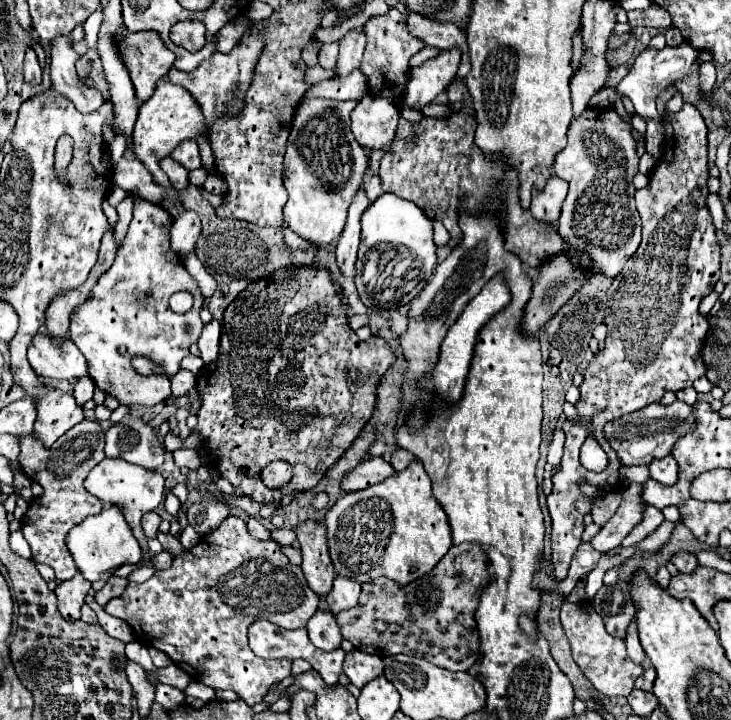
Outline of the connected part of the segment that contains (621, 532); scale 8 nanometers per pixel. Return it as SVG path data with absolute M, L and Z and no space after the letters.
M630 483L622 493L622 503L614 517L600 529L598 535L592 537L592 547L600 553L606 553L622 543L622 539L642 521L642 499L640 499L640 483Z

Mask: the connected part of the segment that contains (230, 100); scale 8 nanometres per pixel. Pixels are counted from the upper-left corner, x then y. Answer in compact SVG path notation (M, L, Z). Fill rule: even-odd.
M262 19L262 21L254 21L250 23L250 27L244 31L242 35L242 41L234 45L234 49L226 55L222 53L214 53L210 55L208 59L204 59L194 71L178 71L178 69L170 69L168 71L168 81L174 83L174 85L180 85L184 87L194 99L196 103L200 105L202 109L202 115L204 115L204 131L200 133L202 137L208 137L210 135L210 129L212 125L220 119L220 117L236 117L240 115L240 111L244 109L244 95L246 95L246 89L250 87L252 83L252 75L254 75L254 67L258 63L258 57L266 45L266 41L262 39L264 31L266 31L266 25L268 21Z

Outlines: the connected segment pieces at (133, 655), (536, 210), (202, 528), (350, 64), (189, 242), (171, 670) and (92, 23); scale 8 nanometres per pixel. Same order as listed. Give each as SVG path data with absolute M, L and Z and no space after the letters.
M138 640L129 642L126 644L125 653L129 659L142 666L147 673L151 673L156 669L151 660L146 644Z
M552 175L546 181L544 189L532 191L532 205L530 205L532 215L536 215L536 219L540 219L540 221L558 223L560 207L562 207L562 201L566 199L566 193L568 193L568 183L556 175Z
M202 499L200 503L194 503L188 507L188 525L196 529L198 535L206 535L214 531L226 517L228 507L216 499Z
M352 29L340 39L340 55L336 61L336 77L346 77L360 67L364 53L364 31Z
M182 211L172 223L170 231L170 247L184 261L188 253L196 249L196 241L200 237L200 217L194 211Z
M168 665L168 667L156 669L152 677L148 675L148 679L150 679L150 681L158 679L158 681L168 683L168 685L172 685L172 687L182 687L182 689L186 689L186 687L188 687L188 681L190 681L190 675L188 675L186 671L182 671L180 667L176 667L176 665Z
M98 7L98 9L94 11L94 17L84 23L84 31L86 31L84 41L86 41L88 47L94 47L94 45L96 45L96 41L98 41L98 29L100 29L102 19L104 19L104 9Z

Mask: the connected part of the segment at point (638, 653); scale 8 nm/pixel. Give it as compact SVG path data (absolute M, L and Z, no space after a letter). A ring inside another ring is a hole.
M632 621L632 623L630 623L630 627L628 627L626 645L628 645L628 657L630 657L634 663L638 663L638 665L646 667L646 665L648 665L648 661L646 661L646 653L644 653L642 645L640 645L638 631L636 631L636 623L634 623L634 621Z

